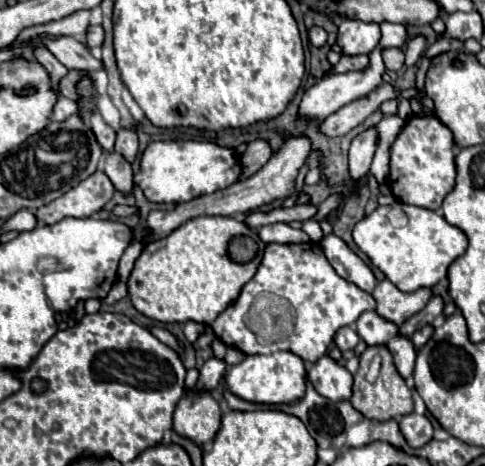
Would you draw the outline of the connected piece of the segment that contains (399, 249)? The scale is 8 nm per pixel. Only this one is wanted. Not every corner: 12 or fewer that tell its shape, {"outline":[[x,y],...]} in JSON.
{"outline":[[396,202],[354,242],[402,292],[432,288],[468,246],[438,212]]}

